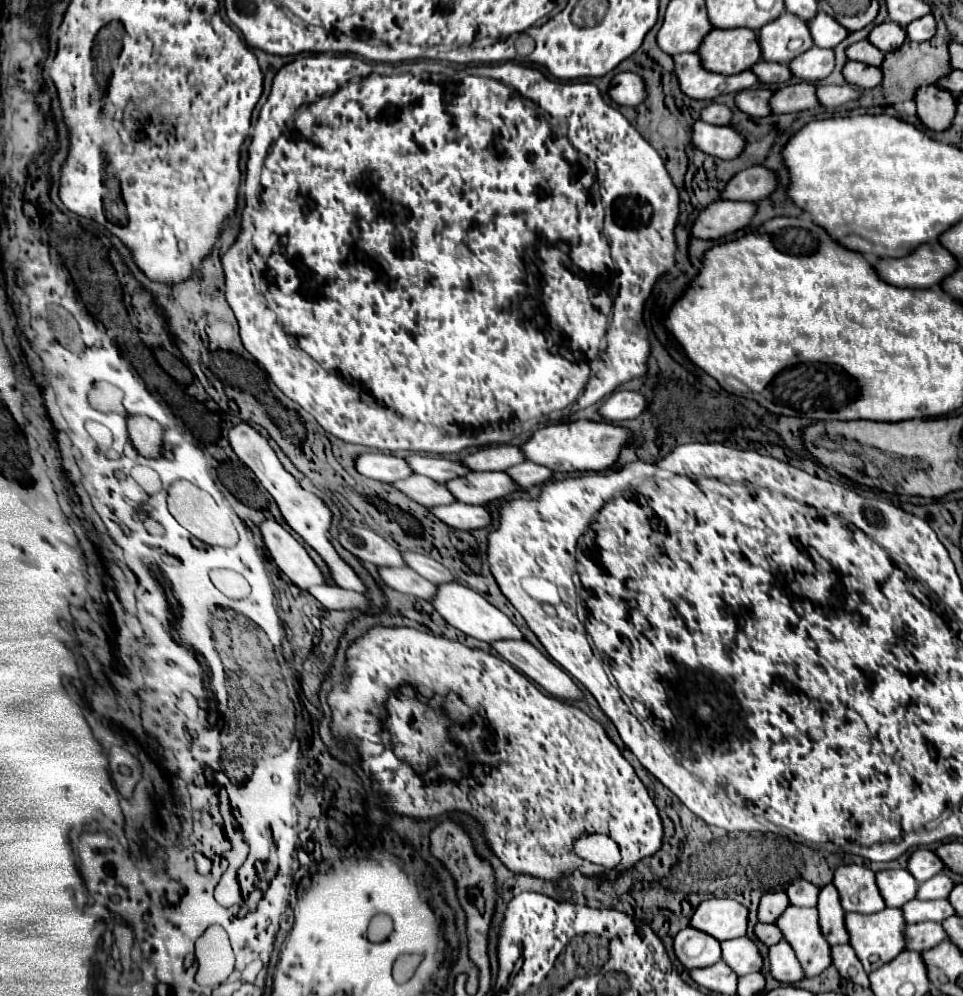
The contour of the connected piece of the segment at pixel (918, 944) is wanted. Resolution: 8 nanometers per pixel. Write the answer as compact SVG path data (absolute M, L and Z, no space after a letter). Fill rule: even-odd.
M916 923L906 927L906 949L916 951L928 951L934 949L934 945L946 941L946 929L942 929L942 923Z

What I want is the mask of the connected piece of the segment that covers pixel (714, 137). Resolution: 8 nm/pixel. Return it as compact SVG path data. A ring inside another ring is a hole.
M704 121L694 123L692 141L700 151L720 157L720 159L736 159L744 153L748 145L746 137L738 129L730 125L718 127L718 125L710 125Z

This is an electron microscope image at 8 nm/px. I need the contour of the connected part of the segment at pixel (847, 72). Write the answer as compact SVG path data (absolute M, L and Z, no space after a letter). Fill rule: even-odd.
M848 61L848 65L844 67L844 77L850 85L858 85L862 89L874 89L882 83L882 69L858 61Z

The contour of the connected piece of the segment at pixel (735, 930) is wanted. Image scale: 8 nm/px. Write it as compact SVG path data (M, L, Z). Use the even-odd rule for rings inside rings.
M708 899L694 911L690 927L714 935L718 941L744 937L748 931L748 909L734 899Z

